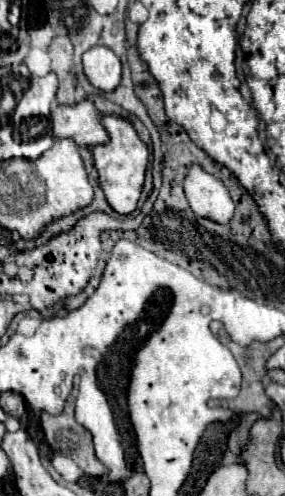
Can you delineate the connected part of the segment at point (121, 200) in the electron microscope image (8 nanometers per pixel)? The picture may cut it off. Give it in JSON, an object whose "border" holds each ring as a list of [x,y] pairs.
{"border":[[[103,116],[101,124],[107,130],[111,140],[107,144],[95,146],[91,150],[93,160],[95,160],[95,170],[99,174],[99,184],[101,184],[101,190],[105,192],[109,206],[117,214],[131,214],[137,208],[137,200],[141,196],[145,168],[149,162],[149,152],[147,152],[147,146],[137,136],[135,128],[127,120],[123,120],[119,116]]]}

